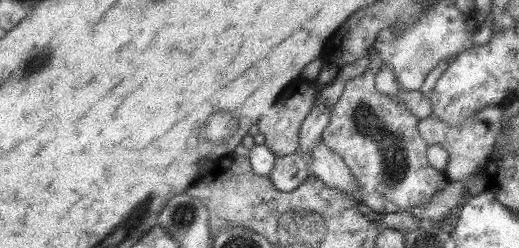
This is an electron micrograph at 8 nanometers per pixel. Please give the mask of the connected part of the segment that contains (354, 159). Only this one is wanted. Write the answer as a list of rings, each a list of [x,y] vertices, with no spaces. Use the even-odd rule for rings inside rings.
[[[370,52],[371,61],[368,66],[368,70],[363,72],[358,76],[354,76],[351,79],[345,81],[343,85],[342,93],[336,101],[336,104],[329,111],[329,120],[325,125],[322,133],[322,142],[324,147],[327,147],[332,153],[335,153],[340,157],[340,159],[344,162],[347,169],[350,170],[350,173],[354,176],[354,179],[357,181],[357,191],[353,193],[354,199],[358,201],[358,203],[364,204],[368,209],[374,210],[377,214],[380,213],[396,213],[405,211],[405,209],[409,209],[410,207],[416,207],[417,205],[425,205],[430,201],[430,198],[441,189],[444,189],[444,186],[447,184],[448,179],[445,176],[445,173],[442,169],[434,169],[428,165],[425,151],[427,145],[425,141],[420,137],[418,133],[418,123],[419,121],[413,116],[413,113],[410,113],[406,110],[405,105],[398,101],[396,97],[389,96],[387,94],[383,94],[378,92],[374,88],[374,74],[378,70],[381,63],[379,63],[379,59],[377,59],[377,55],[375,53]]]

